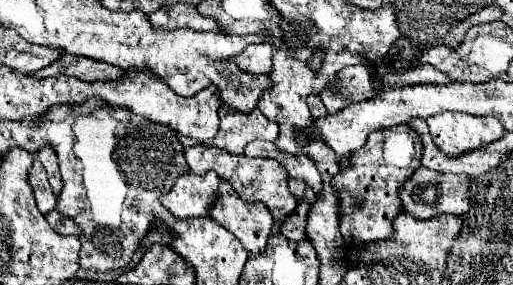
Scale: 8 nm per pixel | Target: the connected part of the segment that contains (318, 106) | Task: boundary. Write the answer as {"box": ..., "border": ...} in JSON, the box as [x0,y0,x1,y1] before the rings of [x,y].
{"box":[309,96,327,118],"border":[[[317,96],[317,98],[309,98],[309,110],[311,110],[311,116],[313,118],[325,118],[327,116],[327,110],[325,110],[325,106],[323,106],[323,102],[321,102],[321,98]]]}

